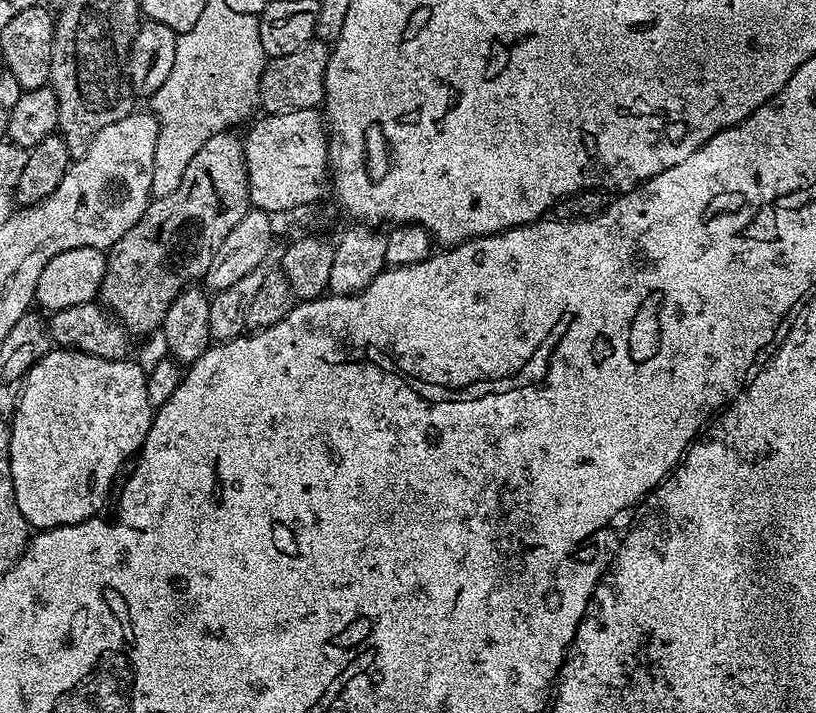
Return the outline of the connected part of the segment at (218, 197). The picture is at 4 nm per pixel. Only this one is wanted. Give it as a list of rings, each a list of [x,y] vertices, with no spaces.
[[[232,130],[219,132],[202,142],[202,150],[190,158],[190,166],[186,166],[186,174],[182,174],[179,186],[170,190],[170,194],[156,196],[140,221],[107,249],[108,261],[101,280],[99,299],[129,333],[137,332],[144,336],[163,325],[164,312],[170,310],[170,302],[174,302],[174,298],[178,298],[180,291],[189,287],[190,282],[199,281],[196,280],[199,276],[200,279],[207,277],[218,246],[226,242],[226,234],[230,234],[230,230],[234,230],[234,226],[249,212],[244,146],[241,137],[234,133]]]

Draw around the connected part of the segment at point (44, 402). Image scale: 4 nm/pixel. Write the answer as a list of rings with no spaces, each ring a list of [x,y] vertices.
[[[59,346],[45,351],[44,355],[37,360],[24,378],[24,387],[20,389],[20,399],[16,402],[16,411],[10,417],[10,427],[12,437],[8,453],[10,454],[10,470],[12,471],[12,481],[14,482],[14,494],[18,502],[18,510],[22,510],[22,518],[33,529],[43,530],[46,528],[57,528],[58,526],[70,526],[78,522],[86,522],[93,519],[104,508],[104,503],[108,500],[108,491],[112,488],[112,483],[116,480],[116,475],[120,472],[120,464],[124,464],[133,459],[144,445],[146,434],[152,425],[154,409],[147,398],[148,372],[140,364],[135,364],[132,358],[123,360],[107,360],[101,356],[95,356],[89,352],[78,352],[75,350],[65,350]]]

